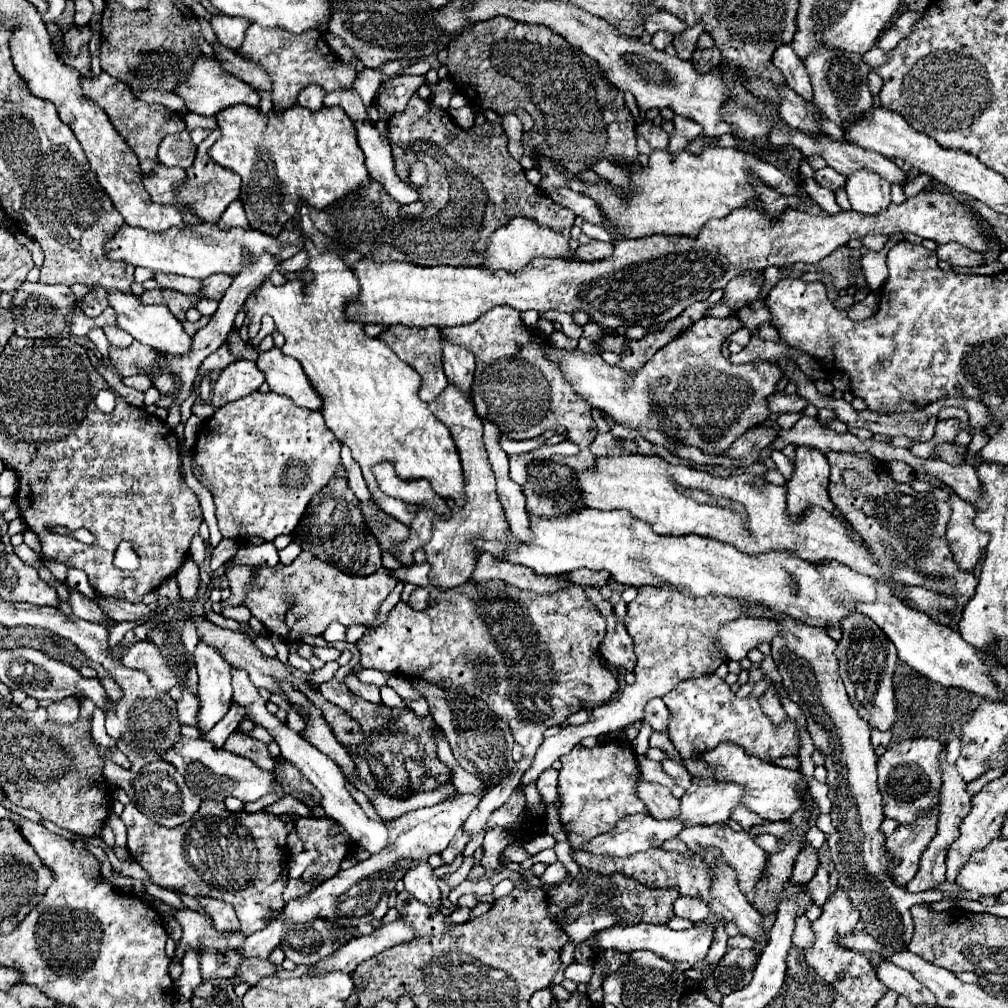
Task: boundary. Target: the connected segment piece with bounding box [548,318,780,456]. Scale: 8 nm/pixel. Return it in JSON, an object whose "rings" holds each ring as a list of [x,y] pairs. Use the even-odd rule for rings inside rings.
{"rings":[[[702,318],[694,322],[680,338],[672,340],[664,348],[660,348],[642,368],[636,372],[626,372],[618,366],[610,366],[602,360],[600,354],[586,354],[582,350],[558,350],[550,348],[548,356],[552,356],[560,366],[566,376],[566,380],[572,384],[572,388],[592,406],[602,412],[606,412],[616,424],[630,428],[634,432],[640,432],[640,426],[648,426],[652,430],[664,430],[660,424],[664,420],[664,426],[668,426],[670,432],[680,442],[686,442],[688,446],[696,446],[702,452],[710,456],[720,456],[724,450],[732,446],[732,442],[742,436],[750,426],[760,424],[768,418],[768,408],[766,408],[766,398],[774,394],[776,382],[780,380],[780,372],[772,368],[772,364],[730,364],[722,356],[722,342],[738,330],[740,324],[732,318]]]}

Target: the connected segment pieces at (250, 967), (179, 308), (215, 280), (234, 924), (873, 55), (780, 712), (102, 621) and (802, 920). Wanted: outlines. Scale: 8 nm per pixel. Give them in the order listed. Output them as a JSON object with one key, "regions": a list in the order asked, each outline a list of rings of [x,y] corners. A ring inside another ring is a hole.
{"regions":[[[[246,958],[244,964],[240,964],[242,980],[250,986],[254,986],[264,976],[276,976],[276,964],[272,964],[268,958]]],[[[146,290],[142,296],[140,296],[140,302],[142,304],[162,304],[166,306],[174,316],[176,320],[184,322],[184,314],[188,308],[194,306],[198,298],[196,296],[186,296],[186,294],[180,294],[180,292],[174,292],[174,290]]],[[[216,274],[216,276],[210,276],[208,280],[204,280],[204,284],[208,284],[208,298],[220,300],[222,294],[226,292],[226,288],[230,286],[230,282],[232,282],[232,278],[224,276],[224,274]]],[[[198,896],[196,898],[200,902],[200,906],[204,908],[206,914],[212,916],[214,920],[214,928],[218,932],[224,932],[224,930],[238,930],[238,920],[236,920],[236,914],[234,914],[234,908],[230,904],[224,904],[220,900],[212,900],[212,898],[202,898]]],[[[878,46],[876,48],[870,48],[866,54],[864,54],[864,62],[870,66],[870,68],[878,68],[882,64],[888,62],[888,56],[884,50],[880,50]]],[[[770,684],[768,690],[762,694],[760,702],[762,702],[764,714],[766,714],[774,724],[778,724],[780,720],[786,718],[786,712],[784,712],[784,708],[782,708],[782,704],[780,704],[780,700],[778,700],[778,694],[776,694],[776,690],[774,690],[772,684]]],[[[70,590],[70,606],[72,606],[72,610],[74,610],[74,614],[76,614],[78,618],[86,618],[86,620],[90,620],[90,622],[94,622],[94,624],[100,624],[100,626],[104,626],[104,628],[108,626],[108,616],[106,616],[106,612],[104,612],[96,602],[84,598],[80,592]]],[[[804,914],[796,916],[796,928],[792,934],[792,944],[802,948],[802,950],[808,950],[812,946],[812,940],[814,940],[814,932],[810,928],[810,920]]]]}

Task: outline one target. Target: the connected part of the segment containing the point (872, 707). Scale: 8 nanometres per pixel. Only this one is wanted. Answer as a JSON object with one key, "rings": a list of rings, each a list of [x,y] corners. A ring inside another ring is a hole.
{"rings":[[[864,614],[850,616],[842,624],[842,640],[838,642],[836,656],[840,660],[840,676],[844,680],[850,704],[858,710],[862,720],[880,732],[892,730],[896,722],[896,704],[894,704],[894,686],[892,676],[896,670],[896,648],[880,632],[880,628]]]}

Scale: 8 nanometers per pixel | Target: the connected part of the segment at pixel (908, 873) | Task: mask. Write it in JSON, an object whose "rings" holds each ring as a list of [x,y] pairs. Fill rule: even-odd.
{"rings":[[[936,810],[936,816],[928,820],[928,824],[920,824],[920,828],[900,828],[898,826],[894,834],[886,838],[888,852],[892,852],[892,856],[900,860],[900,864],[892,864],[892,868],[888,868],[888,878],[896,886],[906,886],[914,878],[918,870],[920,852],[928,846],[928,842],[934,836],[936,818],[938,818],[938,810]]]}

